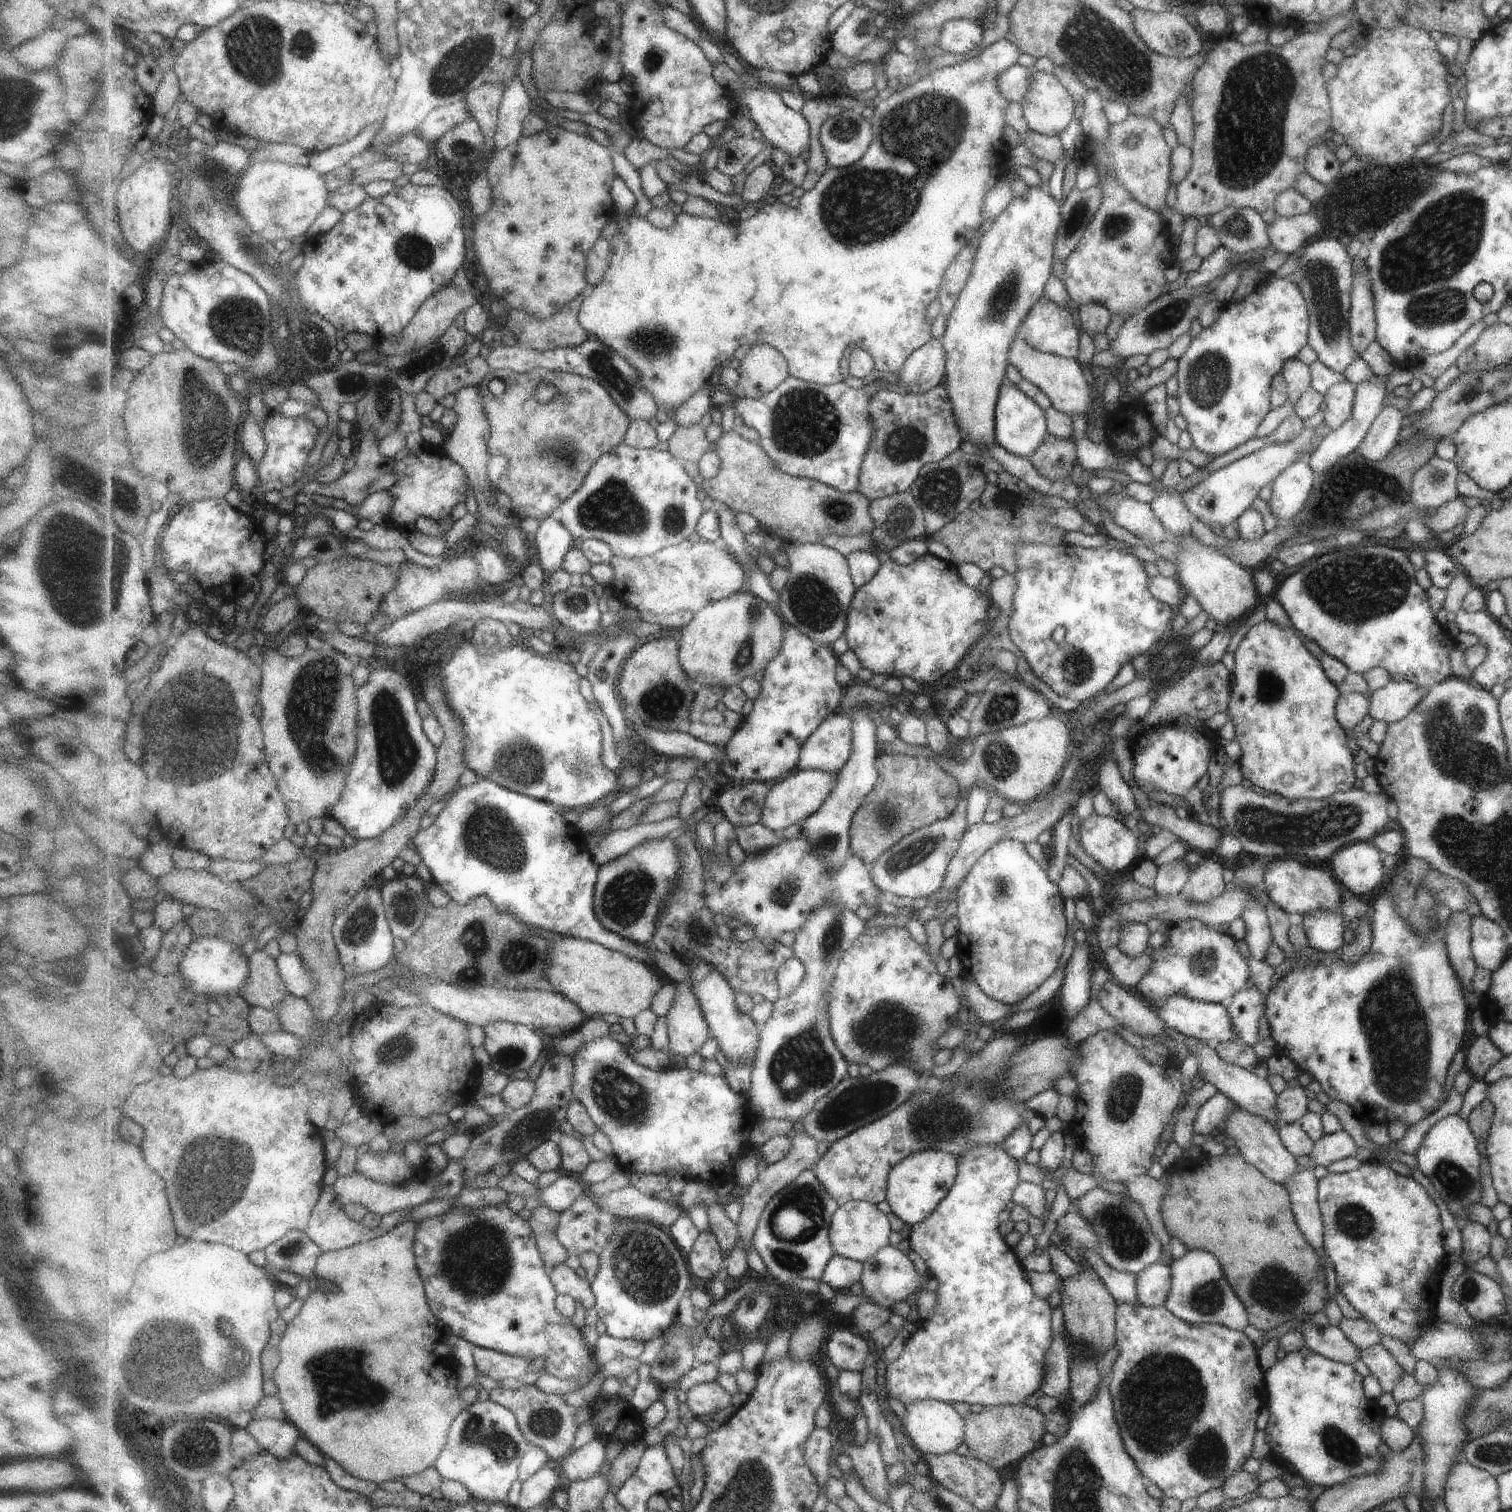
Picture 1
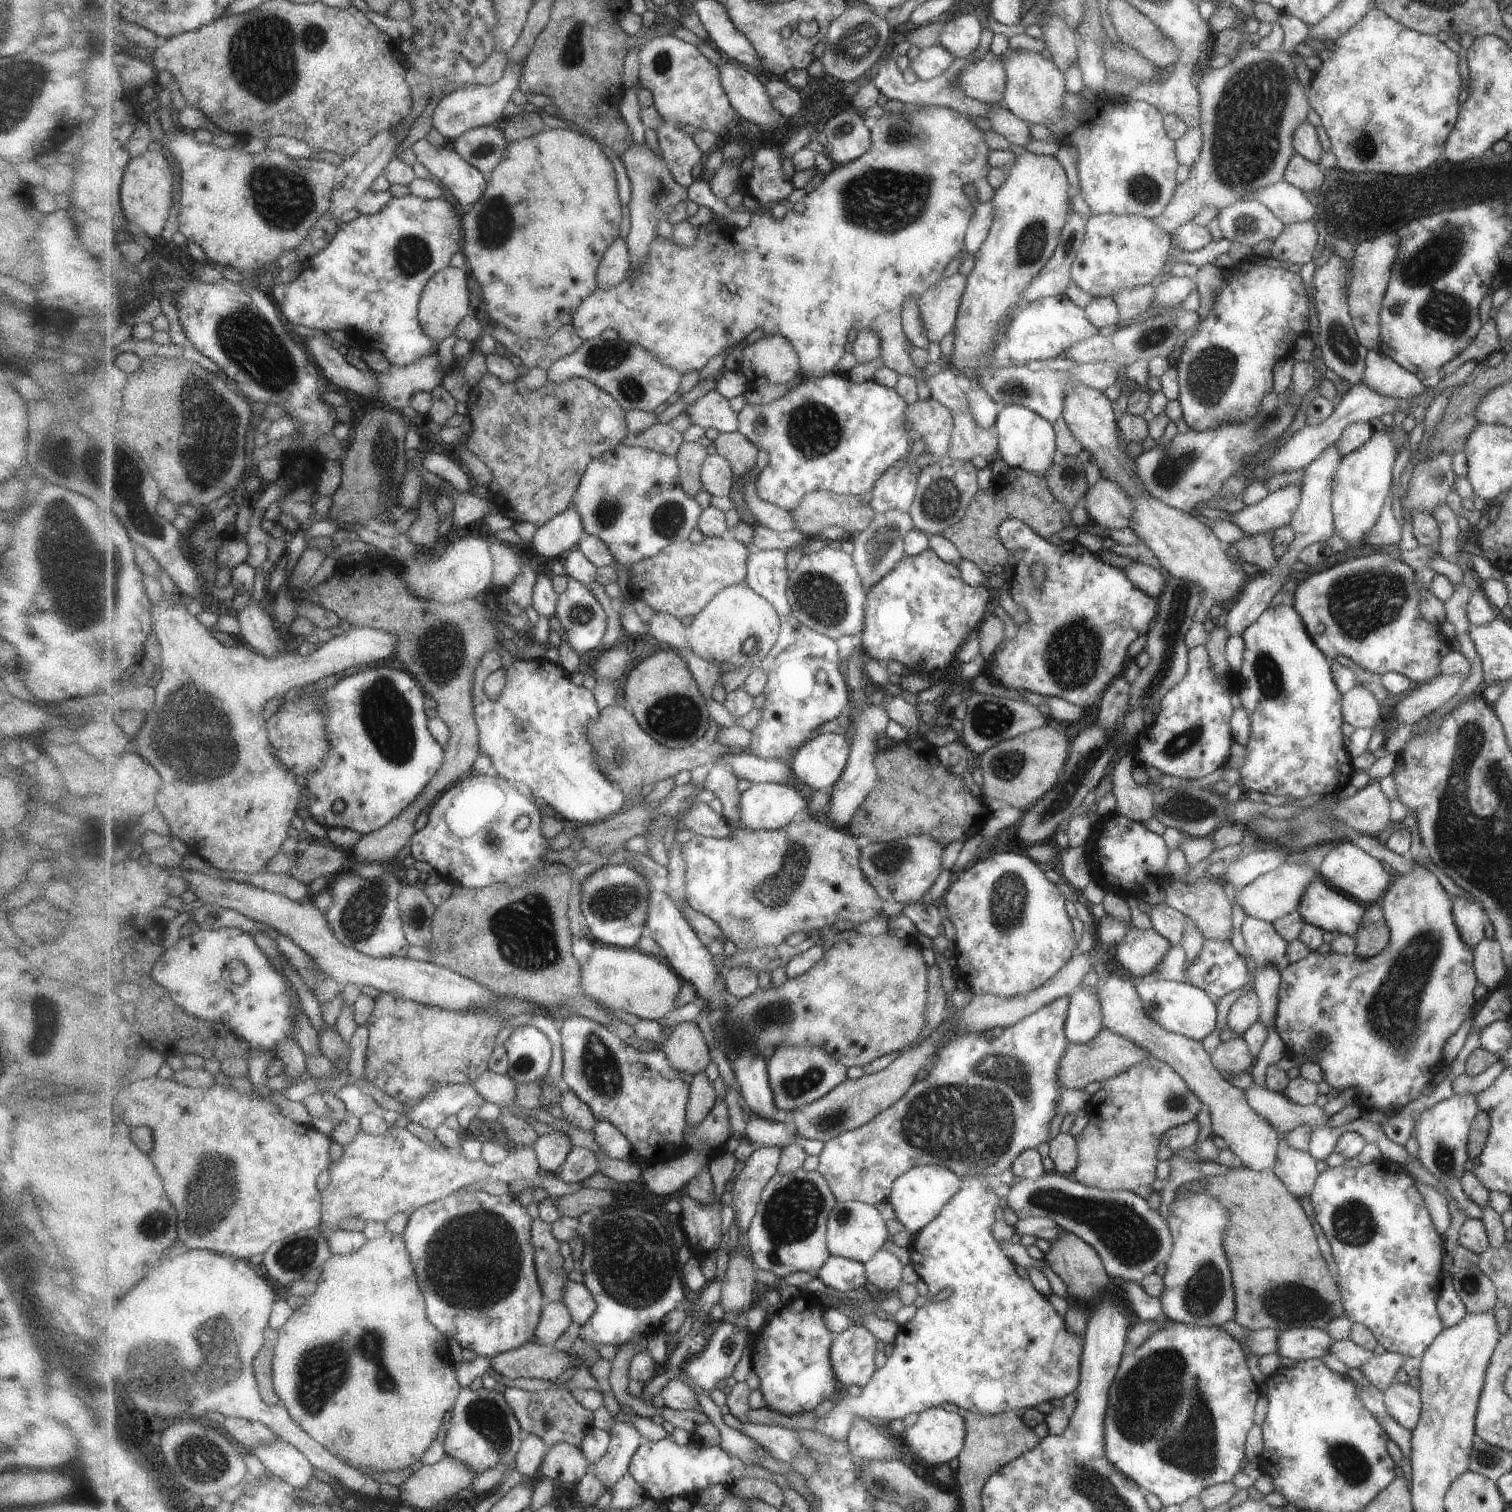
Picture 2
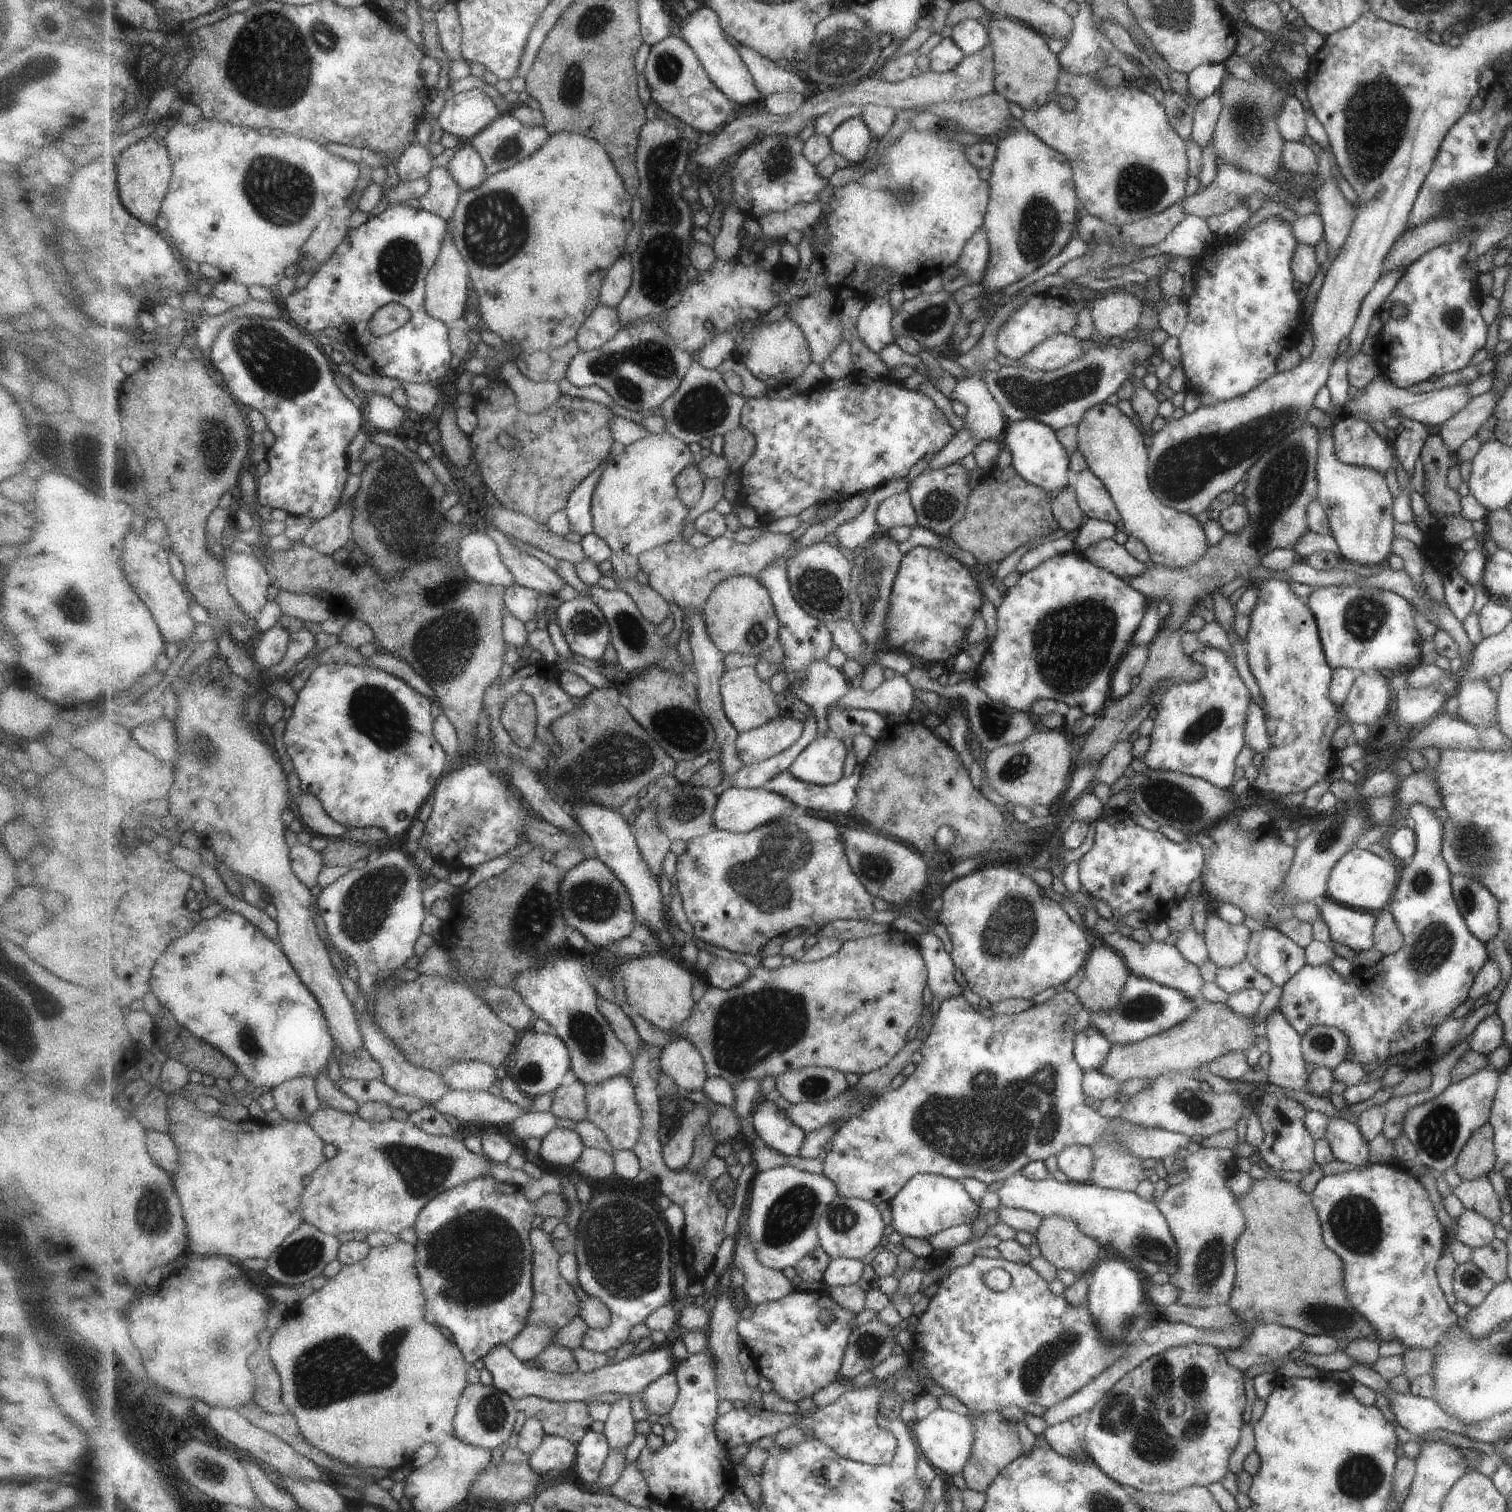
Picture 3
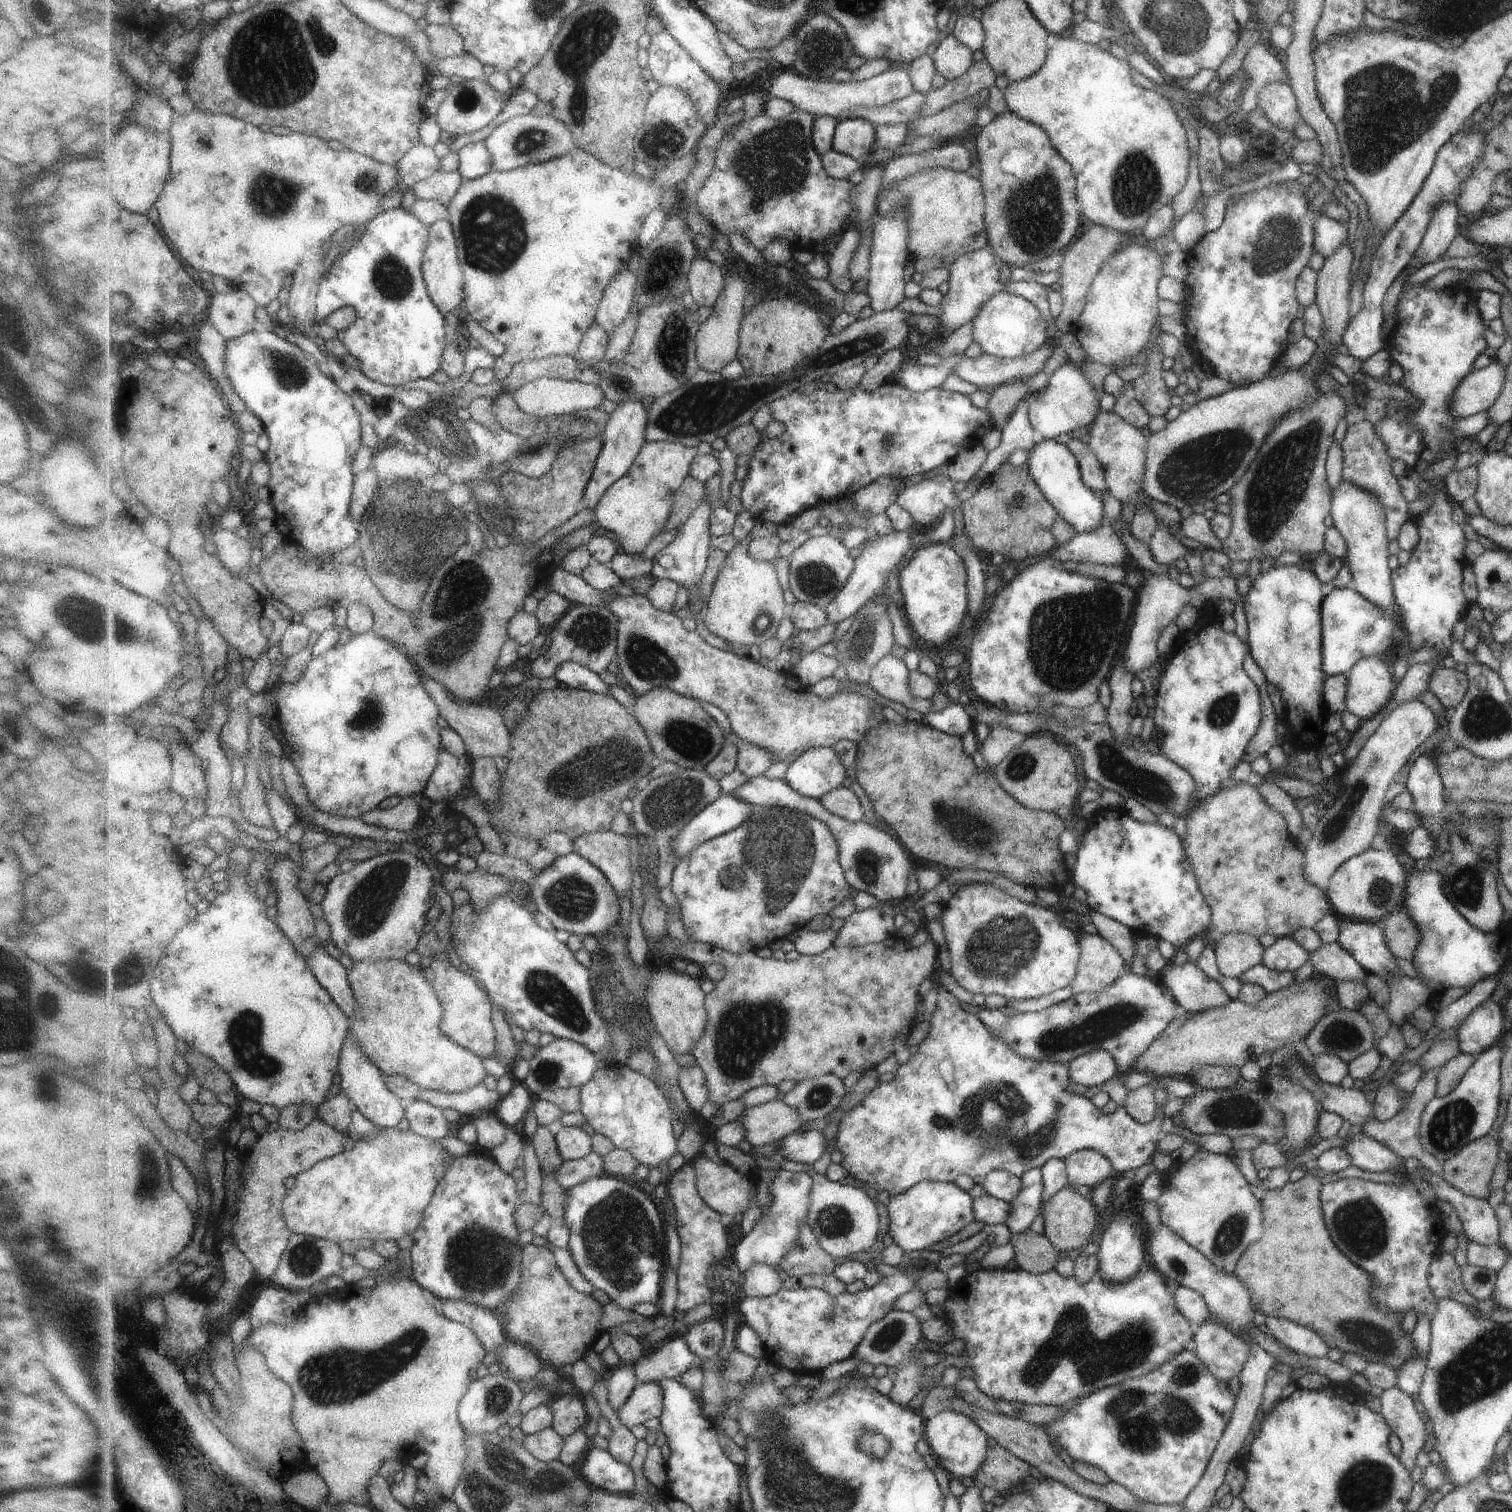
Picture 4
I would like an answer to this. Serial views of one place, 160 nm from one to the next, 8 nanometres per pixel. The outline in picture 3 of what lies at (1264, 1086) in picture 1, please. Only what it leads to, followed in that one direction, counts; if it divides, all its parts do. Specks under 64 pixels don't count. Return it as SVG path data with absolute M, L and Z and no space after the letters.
M1329 1117L1323 1138L1329 1143L1334 1160L1354 1167L1367 1164L1368 1143L1355 1123L1341 1117Z

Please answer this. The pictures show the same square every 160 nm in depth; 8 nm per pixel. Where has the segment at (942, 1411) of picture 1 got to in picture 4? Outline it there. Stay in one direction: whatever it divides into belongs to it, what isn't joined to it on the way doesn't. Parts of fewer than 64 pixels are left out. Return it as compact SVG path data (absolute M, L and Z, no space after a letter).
M951 1410L940 1412L937 1416L926 1421L923 1435L931 1452L940 1460L944 1470L950 1477L973 1477L978 1468L981 1468L984 1463L990 1445L990 1436L977 1424L977 1421L967 1415Z

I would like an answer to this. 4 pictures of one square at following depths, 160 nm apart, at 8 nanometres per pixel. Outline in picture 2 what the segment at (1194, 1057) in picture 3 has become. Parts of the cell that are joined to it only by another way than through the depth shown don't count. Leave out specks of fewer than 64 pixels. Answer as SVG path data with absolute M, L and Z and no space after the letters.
M1101 1026L1093 1039L1081 1044L1068 1043L1059 1061L1056 1079L1061 1089L1083 1089L1090 1082L1099 1082L1126 1071L1147 1057L1151 1056L1146 1050Z

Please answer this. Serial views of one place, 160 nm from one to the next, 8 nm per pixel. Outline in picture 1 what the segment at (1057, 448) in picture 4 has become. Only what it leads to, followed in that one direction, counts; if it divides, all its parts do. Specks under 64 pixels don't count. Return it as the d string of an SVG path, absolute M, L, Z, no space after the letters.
M1003 385L996 406L996 442L1007 452L1027 457L1043 443L1046 434L1044 410L1013 385Z

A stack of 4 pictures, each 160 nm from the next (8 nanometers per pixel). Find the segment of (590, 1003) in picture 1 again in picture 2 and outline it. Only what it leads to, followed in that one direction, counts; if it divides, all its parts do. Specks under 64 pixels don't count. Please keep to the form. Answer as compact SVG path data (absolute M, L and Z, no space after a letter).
M594 945L594 951L584 964L581 982L585 994L593 996L599 1004L634 1015L638 1019L659 1021L671 1011L680 1008L677 1004L684 980L665 959L634 948L615 948Z

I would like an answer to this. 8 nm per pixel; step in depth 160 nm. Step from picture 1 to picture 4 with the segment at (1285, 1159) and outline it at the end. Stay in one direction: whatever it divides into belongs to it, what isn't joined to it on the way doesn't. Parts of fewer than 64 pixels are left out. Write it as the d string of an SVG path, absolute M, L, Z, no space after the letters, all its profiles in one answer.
M1098 934L1081 935L1078 947L1080 948L1080 957L1076 973L1068 984L1071 987L1072 995L1098 993L1127 970L1118 952Z

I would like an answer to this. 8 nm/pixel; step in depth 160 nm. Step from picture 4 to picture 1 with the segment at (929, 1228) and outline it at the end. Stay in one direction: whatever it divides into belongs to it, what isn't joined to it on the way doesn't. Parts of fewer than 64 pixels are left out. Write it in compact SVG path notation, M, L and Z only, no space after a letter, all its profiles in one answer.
M926 1148L905 1157L891 1169L888 1176L887 1198L891 1211L910 1226L920 1223L936 1211L952 1191L960 1161L953 1153Z

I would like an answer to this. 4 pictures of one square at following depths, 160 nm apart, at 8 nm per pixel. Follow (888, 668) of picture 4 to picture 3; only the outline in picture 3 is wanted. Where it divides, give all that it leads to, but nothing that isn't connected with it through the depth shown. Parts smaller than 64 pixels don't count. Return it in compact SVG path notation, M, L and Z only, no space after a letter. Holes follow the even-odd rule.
M895 674L891 679L885 680L873 692L867 692L859 684L854 683L849 694L841 696L835 705L839 708L866 709L877 711L882 715L904 715L913 710L917 690L907 682L905 675ZM779 716L760 727L740 733L736 749L745 764L755 764L787 750L801 738L803 730L801 722Z

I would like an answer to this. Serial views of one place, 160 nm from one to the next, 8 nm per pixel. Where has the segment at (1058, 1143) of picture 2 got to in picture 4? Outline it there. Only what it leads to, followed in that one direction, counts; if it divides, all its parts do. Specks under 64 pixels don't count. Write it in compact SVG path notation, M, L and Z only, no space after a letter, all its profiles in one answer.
M1079 1149L1062 1158L1069 1185L1083 1185L1092 1189L1108 1176L1115 1176L1111 1163L1099 1152Z

